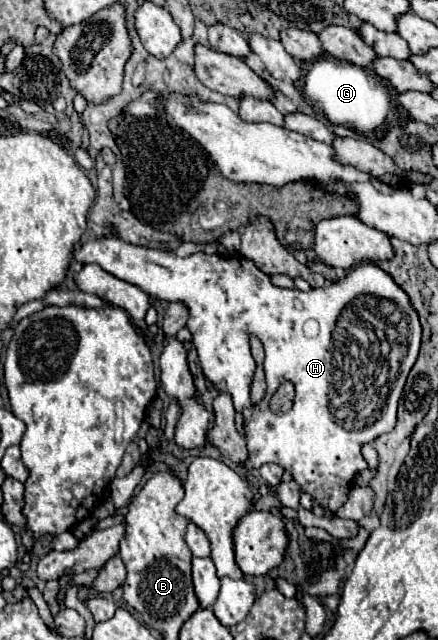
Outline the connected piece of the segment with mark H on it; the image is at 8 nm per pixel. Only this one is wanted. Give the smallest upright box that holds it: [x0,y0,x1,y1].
[73,236,419,512]

